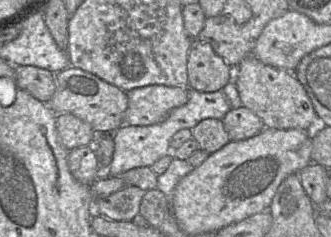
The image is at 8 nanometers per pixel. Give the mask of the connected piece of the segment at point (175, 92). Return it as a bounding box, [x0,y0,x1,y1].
[124,85,189,126]

